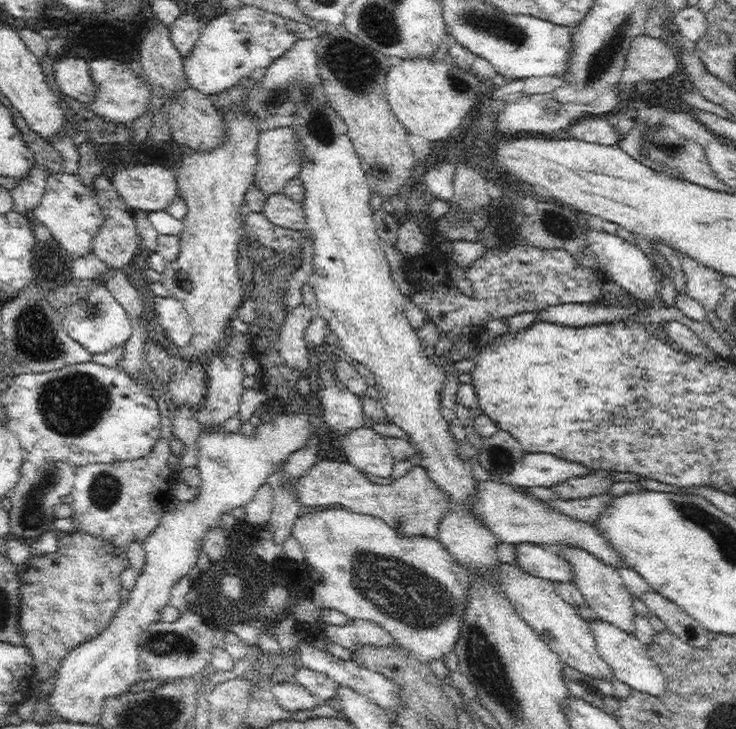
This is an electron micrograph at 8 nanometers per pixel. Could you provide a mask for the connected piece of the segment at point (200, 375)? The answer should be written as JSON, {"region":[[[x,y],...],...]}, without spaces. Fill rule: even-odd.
{"region":[[[198,362],[189,365],[187,374],[181,376],[175,373],[170,385],[164,390],[165,395],[170,395],[174,402],[182,405],[183,403],[191,403],[195,409],[200,406],[204,395],[204,371]]]}

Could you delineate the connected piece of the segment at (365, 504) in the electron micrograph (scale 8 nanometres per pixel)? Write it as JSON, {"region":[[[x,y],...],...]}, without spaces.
{"region":[[[319,461],[312,470],[299,480],[297,489],[302,505],[308,508],[333,508],[372,516],[386,523],[396,537],[410,539],[424,537],[437,540],[440,516],[446,512],[447,499],[426,477],[422,467],[413,466],[403,477],[391,484],[376,484],[367,479],[354,462]]]}

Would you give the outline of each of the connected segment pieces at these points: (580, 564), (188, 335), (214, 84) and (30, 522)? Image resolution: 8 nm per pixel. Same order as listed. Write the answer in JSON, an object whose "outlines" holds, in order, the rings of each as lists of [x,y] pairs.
{"outlines":[[[[561,548],[561,554],[565,556],[574,567],[576,573],[575,584],[584,595],[587,606],[592,608],[600,621],[604,621],[624,632],[636,634],[636,610],[632,604],[633,595],[628,587],[624,584],[620,576],[619,569],[604,564],[602,561],[595,559],[592,555],[578,549]]],[[[174,297],[154,298],[158,322],[167,336],[182,351],[187,351],[193,337],[193,322],[183,304]]],[[[248,5],[228,10],[226,14],[211,19],[208,24],[200,27],[199,39],[185,62],[185,71],[190,86],[217,97],[218,94],[227,92],[233,86],[246,83],[250,80],[252,72],[256,72],[258,68],[268,68],[272,62],[286,56],[286,53],[302,39],[289,27],[289,23],[282,16],[267,8]]],[[[22,458],[20,468],[18,468],[18,482],[14,489],[6,496],[10,498],[12,507],[8,510],[8,537],[25,542],[35,542],[43,534],[47,532],[57,531],[54,524],[56,524],[56,506],[58,504],[66,504],[64,496],[70,497],[74,490],[75,476],[77,475],[78,466],[74,466],[65,460],[58,460],[57,458]]]]}

